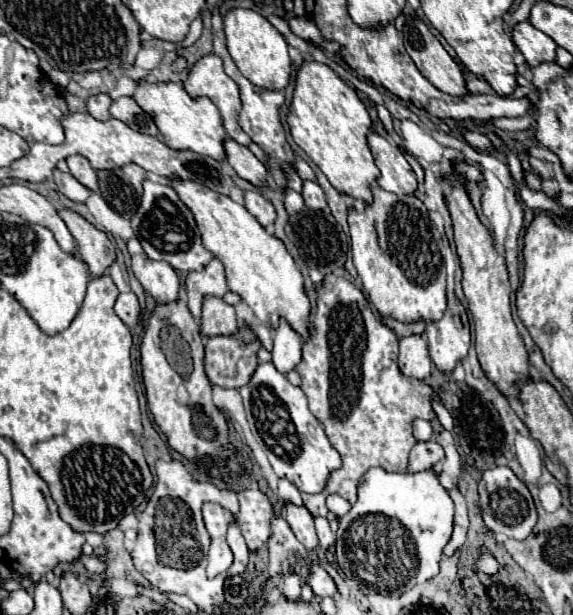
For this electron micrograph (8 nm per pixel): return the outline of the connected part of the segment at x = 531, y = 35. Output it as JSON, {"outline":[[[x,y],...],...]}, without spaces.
{"outline":[[[528,21],[514,27],[512,39],[532,67],[556,59],[556,43],[548,35],[532,27]]]}

